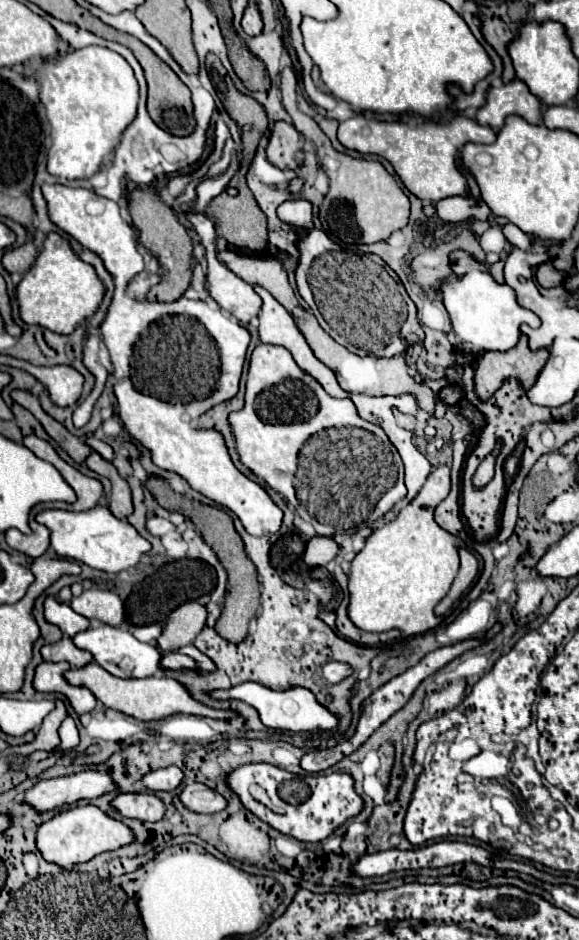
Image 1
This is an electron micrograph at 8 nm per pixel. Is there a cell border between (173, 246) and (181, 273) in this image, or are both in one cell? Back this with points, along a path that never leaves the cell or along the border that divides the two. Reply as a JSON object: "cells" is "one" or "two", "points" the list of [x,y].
{"cells":"one","points":[[178,260]]}

